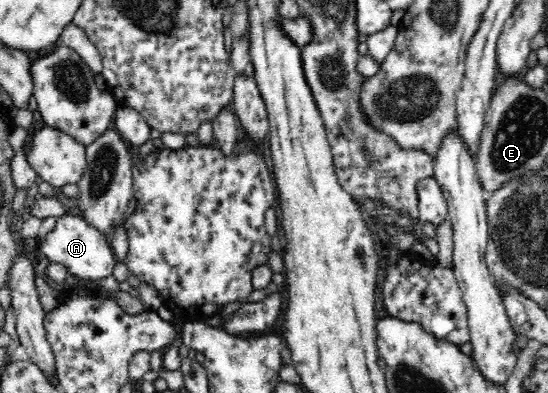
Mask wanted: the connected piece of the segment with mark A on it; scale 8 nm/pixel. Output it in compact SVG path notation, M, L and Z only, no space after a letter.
M80 215L58 217L54 228L44 236L43 242L39 242L39 250L50 262L62 264L69 276L92 282L112 275L116 262L108 237Z

